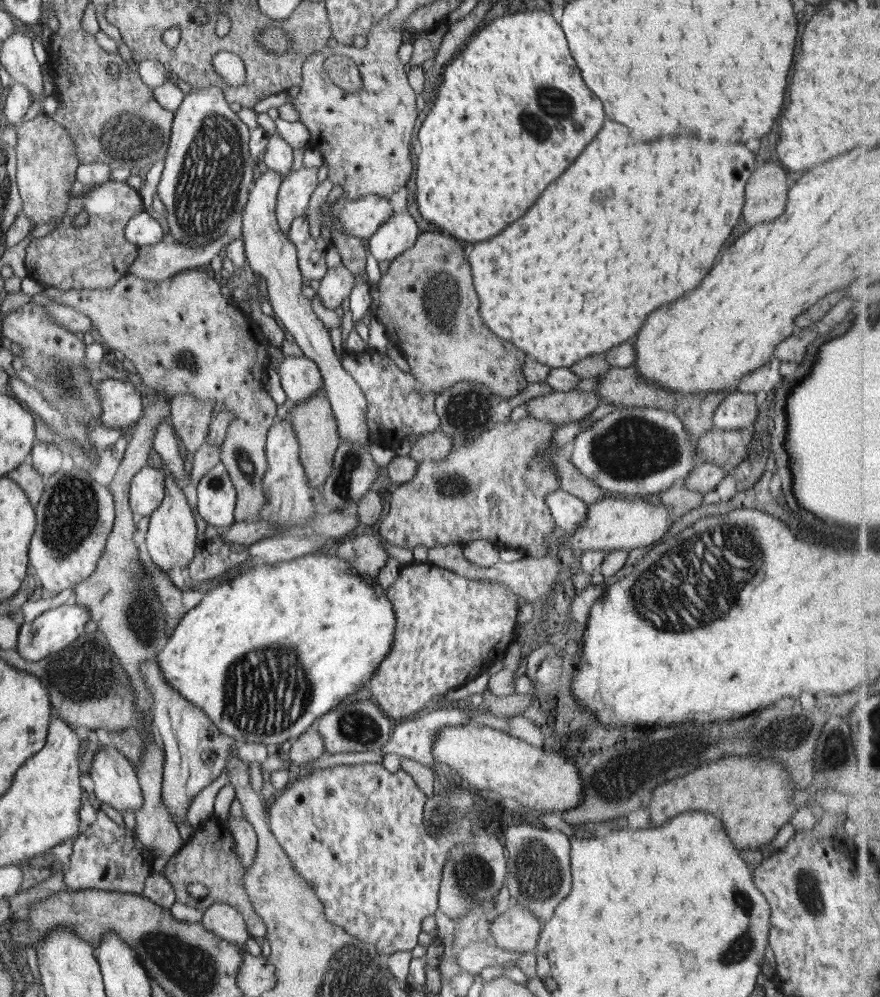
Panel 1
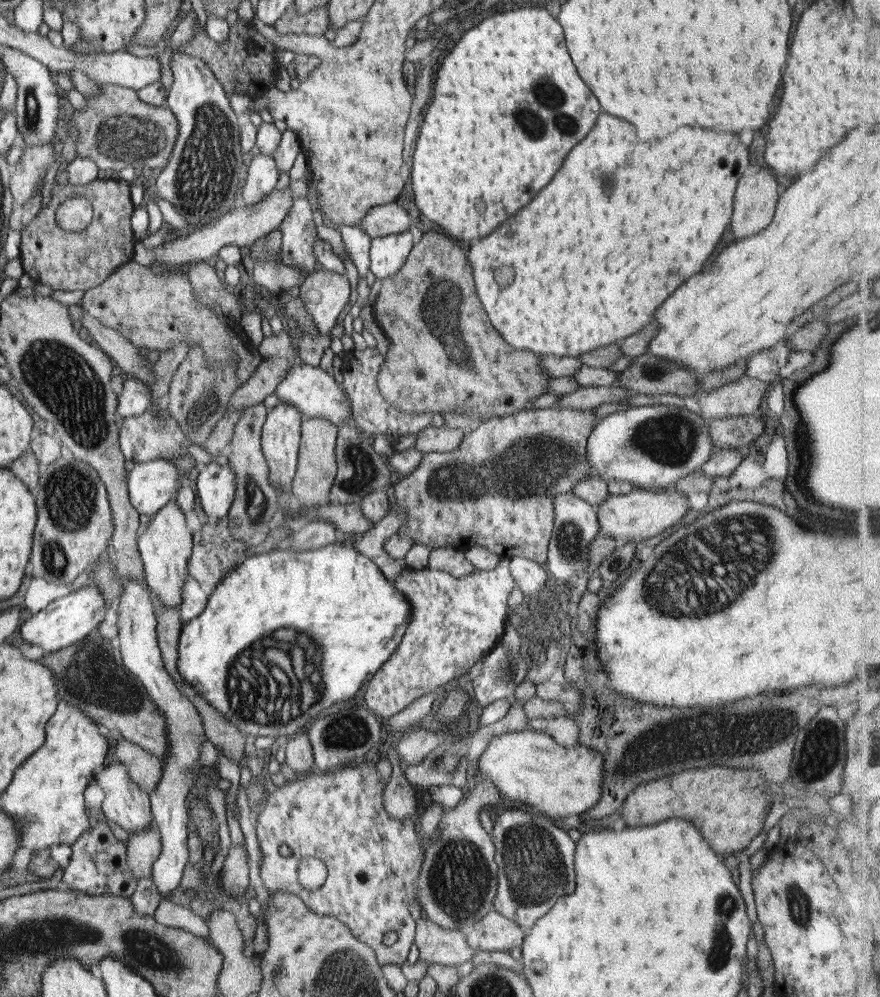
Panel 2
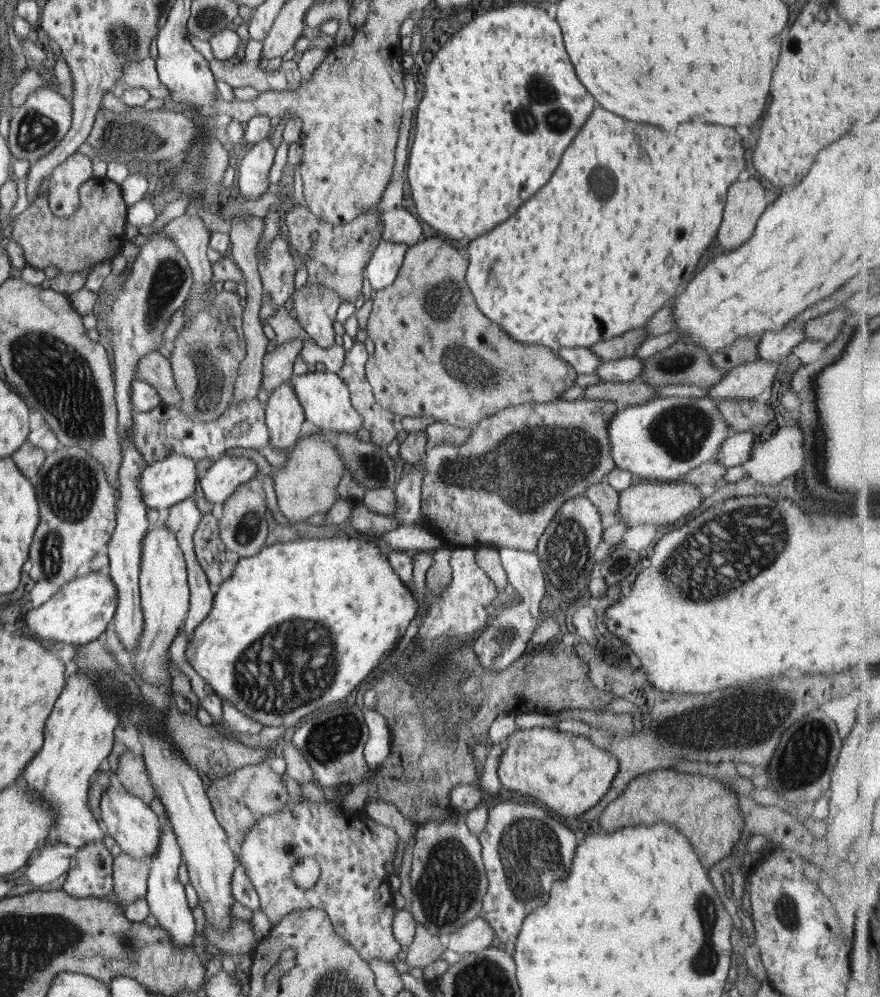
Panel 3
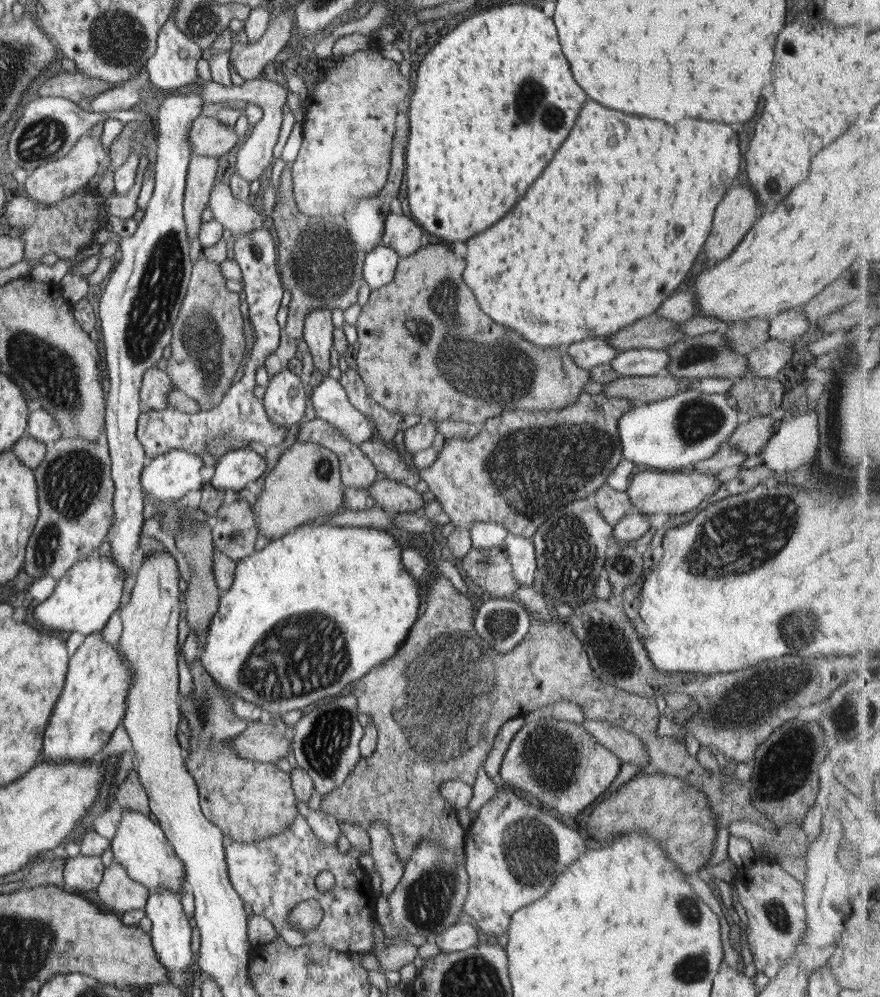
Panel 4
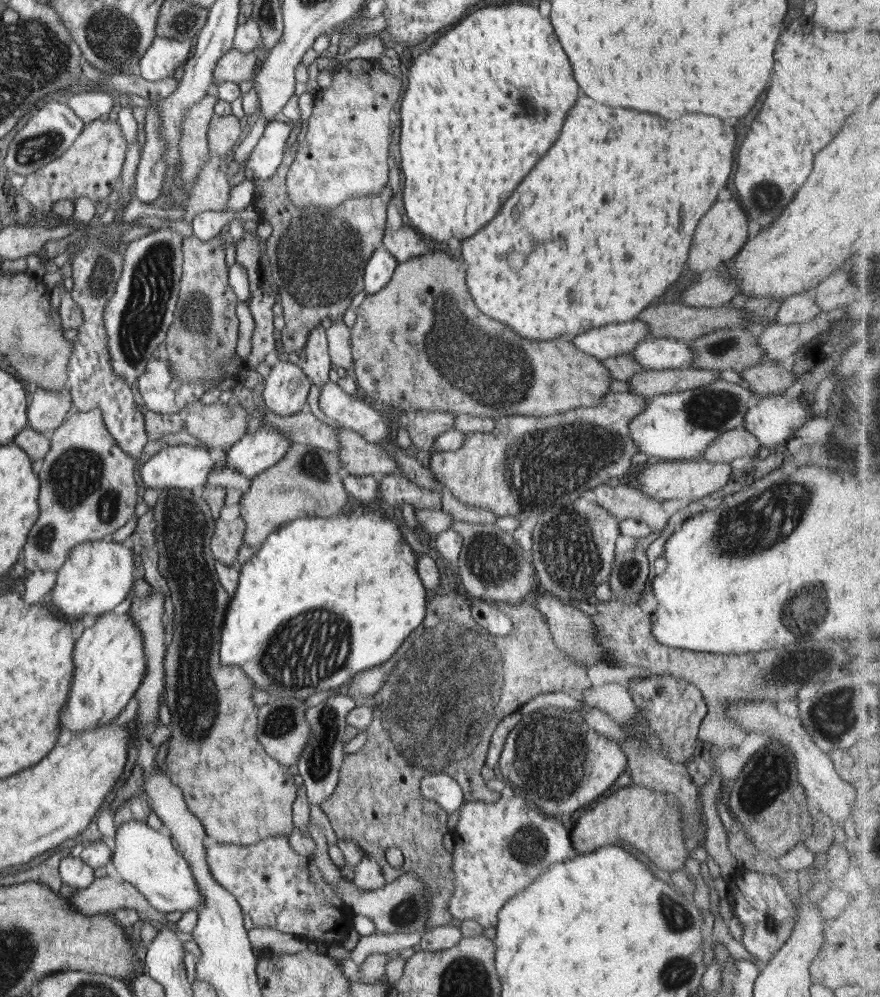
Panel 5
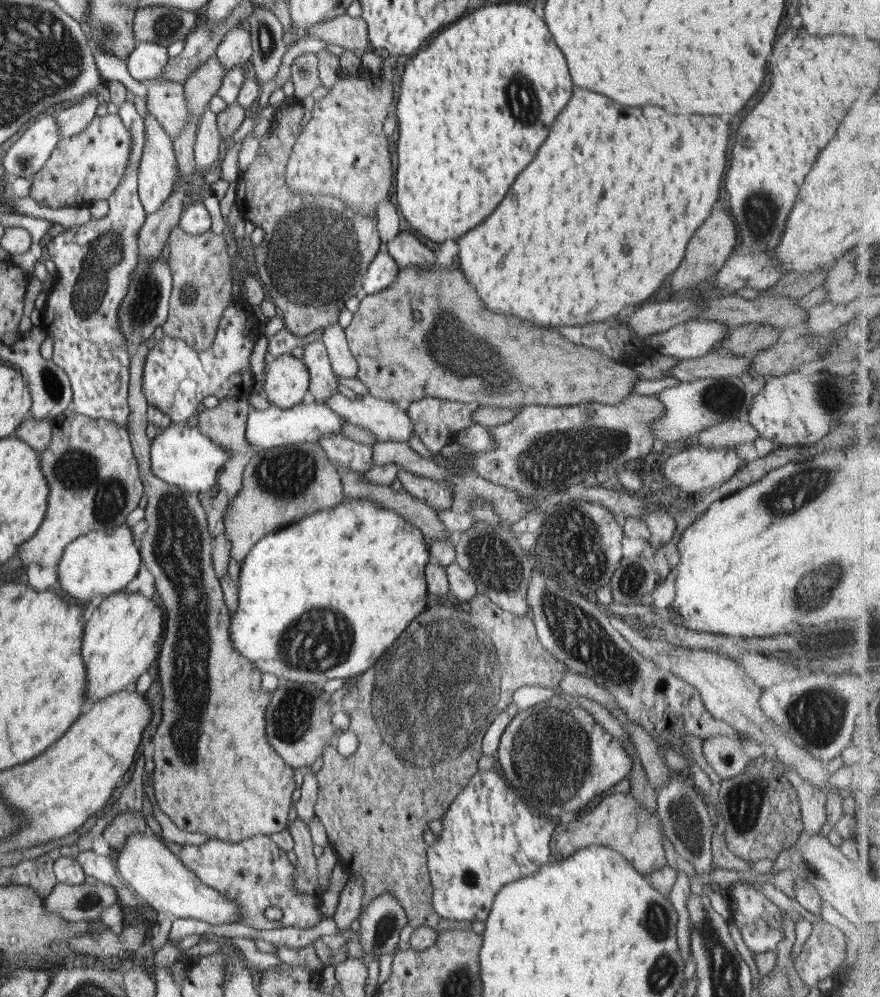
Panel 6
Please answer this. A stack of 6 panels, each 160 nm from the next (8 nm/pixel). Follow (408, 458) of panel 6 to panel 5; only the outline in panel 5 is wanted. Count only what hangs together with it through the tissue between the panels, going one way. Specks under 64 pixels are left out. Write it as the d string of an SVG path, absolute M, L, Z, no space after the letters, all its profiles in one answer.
M349 428L335 430L340 443L339 460L343 474L381 477L398 474L394 457L376 443L367 442L362 435Z

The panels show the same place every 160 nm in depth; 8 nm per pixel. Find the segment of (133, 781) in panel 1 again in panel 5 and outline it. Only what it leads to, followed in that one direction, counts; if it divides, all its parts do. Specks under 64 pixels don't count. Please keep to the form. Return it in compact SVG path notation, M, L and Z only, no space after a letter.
M129 820L117 828L112 861L124 882L132 884L157 911L165 914L202 908L204 897L196 885L188 862L174 849L171 836L164 830L155 830L147 823Z

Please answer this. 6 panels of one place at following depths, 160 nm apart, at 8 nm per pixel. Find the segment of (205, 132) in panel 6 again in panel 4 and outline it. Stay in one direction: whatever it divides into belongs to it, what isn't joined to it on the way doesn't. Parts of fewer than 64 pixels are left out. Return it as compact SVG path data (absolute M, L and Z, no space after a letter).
M223 182L213 186L207 206L211 208L214 218L223 224L223 228L230 230L232 239L263 228L264 217L254 210L250 202L236 199L229 185Z

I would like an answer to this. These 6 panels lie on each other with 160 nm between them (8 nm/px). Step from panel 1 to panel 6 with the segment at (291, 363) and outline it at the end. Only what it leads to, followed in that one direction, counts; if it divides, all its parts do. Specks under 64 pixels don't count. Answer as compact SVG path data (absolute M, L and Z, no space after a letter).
M343 395L332 396L326 401L328 407L342 417L349 424L356 425L370 432L376 437L377 442L407 442L414 434L412 419L408 415L406 405L396 403L392 400L384 400L372 397L371 395L359 396L356 400L350 400Z

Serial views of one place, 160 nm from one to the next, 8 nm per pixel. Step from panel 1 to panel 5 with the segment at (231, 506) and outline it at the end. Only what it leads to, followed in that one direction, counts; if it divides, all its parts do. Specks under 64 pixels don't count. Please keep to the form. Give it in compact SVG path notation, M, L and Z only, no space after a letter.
M261 423L254 434L245 433L243 438L227 452L227 465L239 470L248 480L274 466L293 444L275 428Z

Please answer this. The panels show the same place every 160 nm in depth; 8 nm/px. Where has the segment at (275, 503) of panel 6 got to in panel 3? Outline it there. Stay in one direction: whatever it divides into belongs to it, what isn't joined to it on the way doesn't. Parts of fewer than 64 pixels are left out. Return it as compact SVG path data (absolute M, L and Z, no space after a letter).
M312 433L299 440L289 452L284 465L275 470L273 477L279 511L283 517L289 524L296 524L314 515L327 513L337 500L334 490L345 471L345 464L335 450L332 434Z

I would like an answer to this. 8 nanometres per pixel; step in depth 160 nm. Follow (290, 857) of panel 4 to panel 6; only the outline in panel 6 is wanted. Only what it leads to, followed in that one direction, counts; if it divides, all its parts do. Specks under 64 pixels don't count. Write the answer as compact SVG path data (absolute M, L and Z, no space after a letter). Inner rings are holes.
M255 835L240 842L209 839L202 845L184 845L179 859L204 885L236 903L241 910L242 923L248 927L258 930L316 927L324 918L320 897L298 894L294 890L294 866L285 854L269 835ZM270 907L282 909L281 920L273 922L266 918L264 912Z

